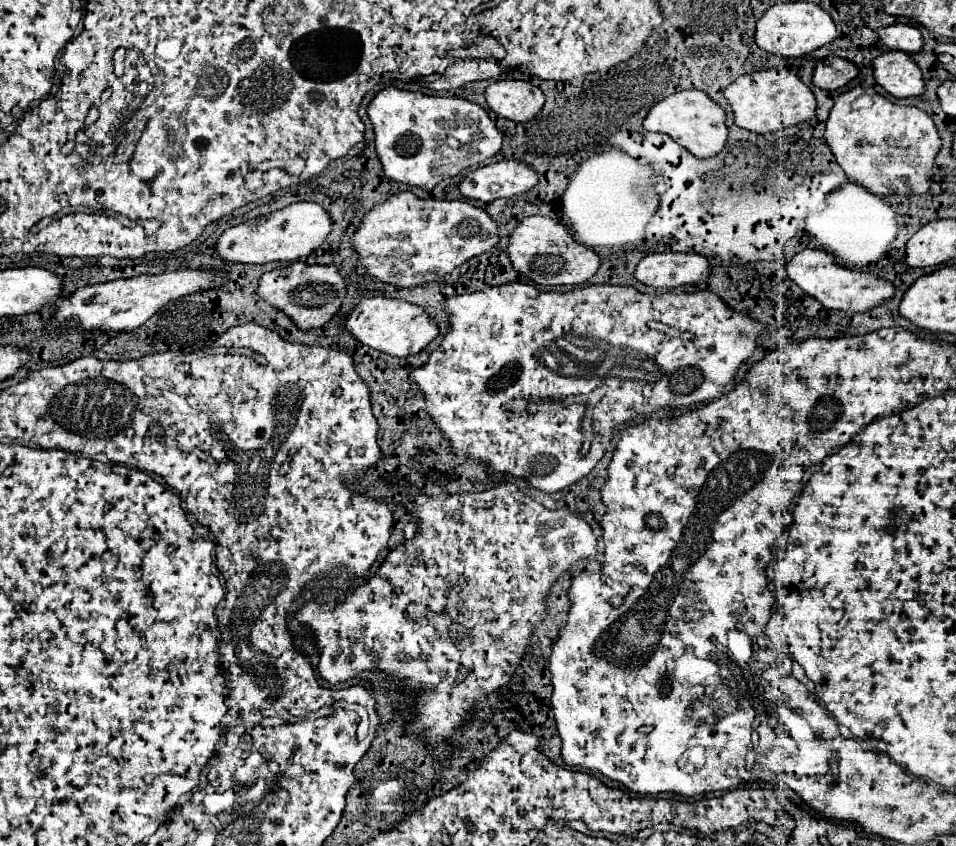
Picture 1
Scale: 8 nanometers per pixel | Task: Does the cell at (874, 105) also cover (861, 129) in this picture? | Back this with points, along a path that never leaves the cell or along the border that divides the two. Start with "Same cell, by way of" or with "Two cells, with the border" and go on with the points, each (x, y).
Same cell, by way of (869, 117)

